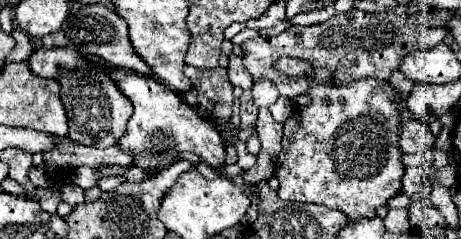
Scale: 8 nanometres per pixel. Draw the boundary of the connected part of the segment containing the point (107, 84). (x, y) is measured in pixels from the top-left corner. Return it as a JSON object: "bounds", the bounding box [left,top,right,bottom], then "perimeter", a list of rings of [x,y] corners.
{"bounds":[60,62,132,148],"perimeter":[[[90,62],[78,70],[60,70],[60,100],[66,108],[70,124],[70,140],[80,140],[80,144],[108,148],[118,142],[126,132],[126,122],[132,116],[132,102],[128,96],[122,96],[116,80],[112,78],[112,68],[106,62]]]}

